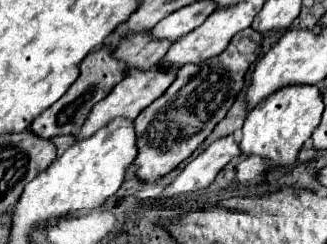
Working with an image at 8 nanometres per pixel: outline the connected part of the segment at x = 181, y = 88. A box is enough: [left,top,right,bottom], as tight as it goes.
[134,29,264,183]

